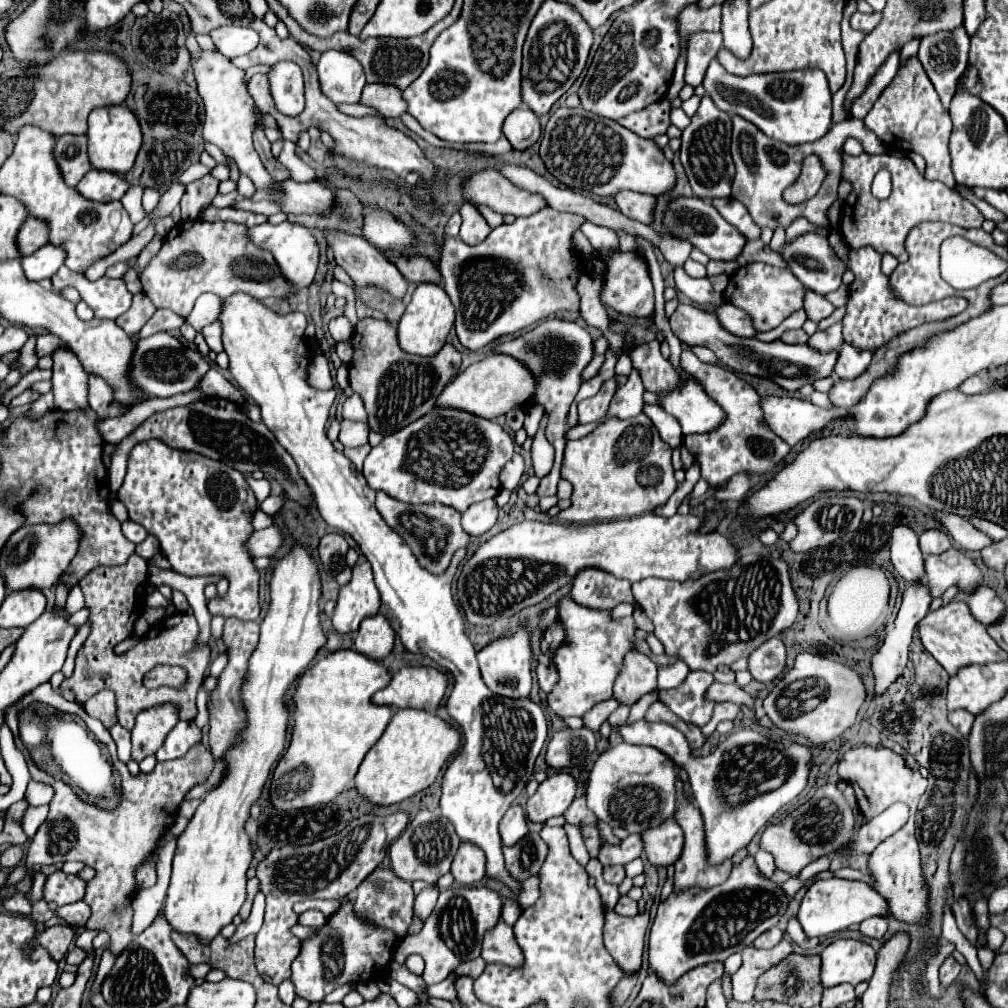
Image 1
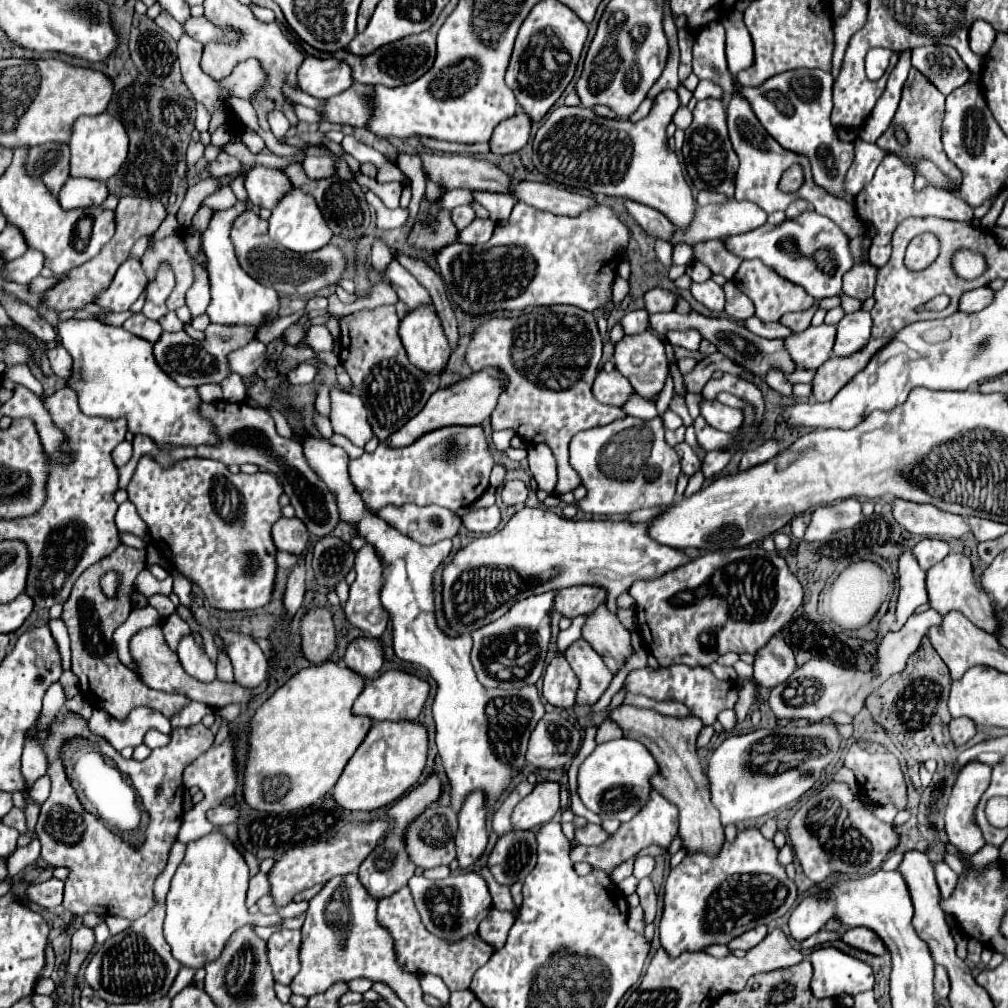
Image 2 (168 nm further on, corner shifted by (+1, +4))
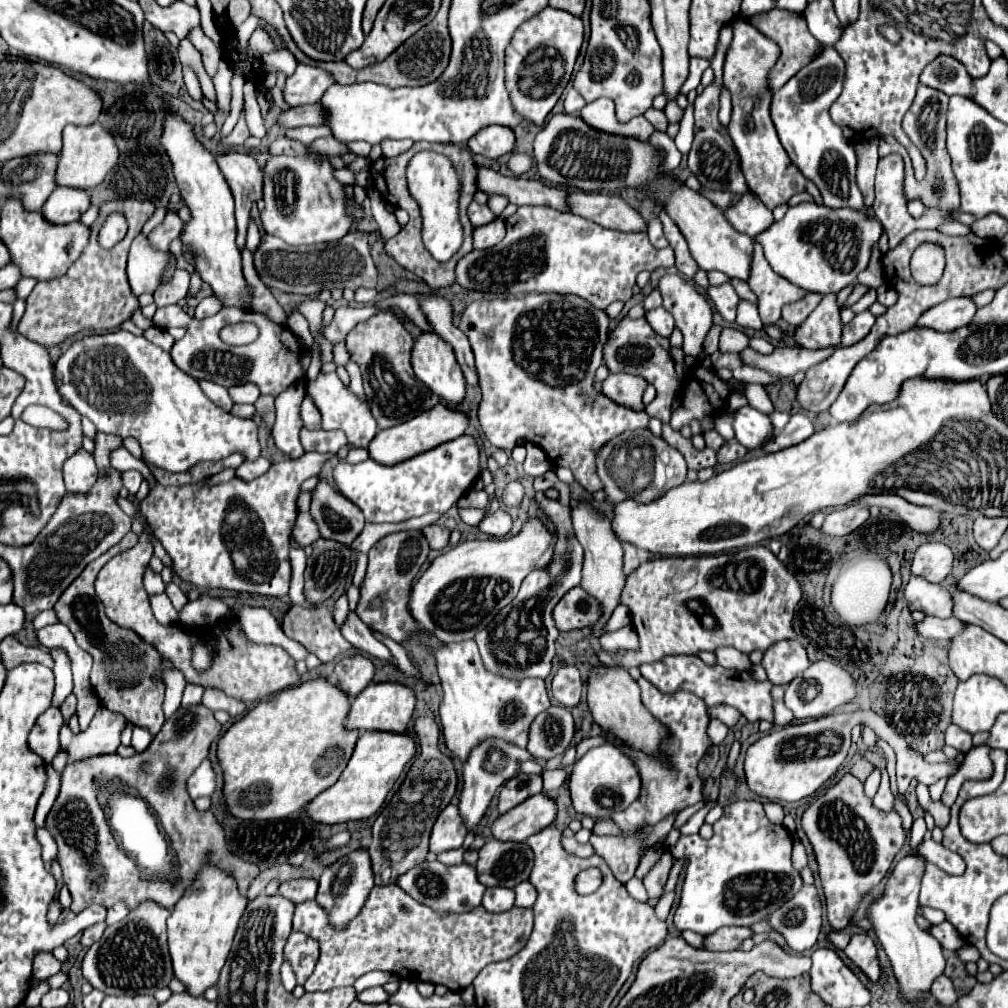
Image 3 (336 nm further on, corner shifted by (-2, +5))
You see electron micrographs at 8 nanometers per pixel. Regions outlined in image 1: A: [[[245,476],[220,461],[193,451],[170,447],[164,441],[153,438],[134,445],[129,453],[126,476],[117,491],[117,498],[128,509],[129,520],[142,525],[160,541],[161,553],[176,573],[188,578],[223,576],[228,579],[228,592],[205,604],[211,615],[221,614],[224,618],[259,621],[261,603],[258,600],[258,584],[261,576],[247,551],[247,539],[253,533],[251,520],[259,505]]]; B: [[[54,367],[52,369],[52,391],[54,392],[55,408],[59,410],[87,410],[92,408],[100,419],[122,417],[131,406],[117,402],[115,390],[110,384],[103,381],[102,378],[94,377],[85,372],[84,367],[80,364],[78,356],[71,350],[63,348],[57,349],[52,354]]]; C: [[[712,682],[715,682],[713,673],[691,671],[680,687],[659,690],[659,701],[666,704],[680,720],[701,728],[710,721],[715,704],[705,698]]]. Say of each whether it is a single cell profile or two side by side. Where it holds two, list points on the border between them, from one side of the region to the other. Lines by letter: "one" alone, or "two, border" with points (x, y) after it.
A: one
B: two, border (91, 376), (87, 381), (87, 400), (91, 407)
C: one

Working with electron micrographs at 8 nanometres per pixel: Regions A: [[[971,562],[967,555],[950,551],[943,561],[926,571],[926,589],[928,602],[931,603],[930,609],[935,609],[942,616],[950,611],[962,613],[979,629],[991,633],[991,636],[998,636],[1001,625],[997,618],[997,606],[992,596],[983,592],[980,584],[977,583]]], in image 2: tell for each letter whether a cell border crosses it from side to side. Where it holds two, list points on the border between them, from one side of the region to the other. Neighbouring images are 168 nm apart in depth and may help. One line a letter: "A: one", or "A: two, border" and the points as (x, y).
A: one

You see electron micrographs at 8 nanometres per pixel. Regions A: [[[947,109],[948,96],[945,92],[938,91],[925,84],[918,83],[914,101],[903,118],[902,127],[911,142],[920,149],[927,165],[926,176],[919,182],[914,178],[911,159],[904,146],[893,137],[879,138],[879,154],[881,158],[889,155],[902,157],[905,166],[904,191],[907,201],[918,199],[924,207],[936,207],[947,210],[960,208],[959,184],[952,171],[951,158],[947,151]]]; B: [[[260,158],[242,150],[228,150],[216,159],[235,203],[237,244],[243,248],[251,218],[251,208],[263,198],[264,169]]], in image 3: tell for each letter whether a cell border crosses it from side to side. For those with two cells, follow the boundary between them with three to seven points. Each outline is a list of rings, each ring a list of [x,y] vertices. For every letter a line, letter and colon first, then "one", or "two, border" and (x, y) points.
A: one
B: one

